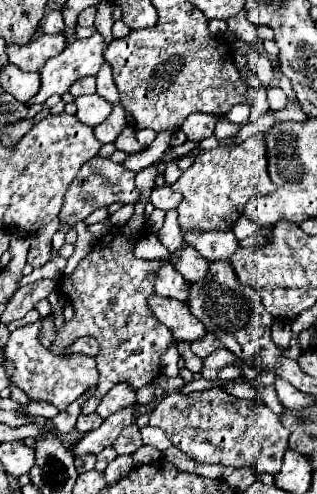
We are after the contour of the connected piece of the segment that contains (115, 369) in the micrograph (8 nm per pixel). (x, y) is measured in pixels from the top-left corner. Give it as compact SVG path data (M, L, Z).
M145 167L135 175L135 187L139 191L139 201L133 203L135 211L133 217L119 227L111 227L107 235L103 235L99 241L95 241L93 249L83 257L77 265L77 269L71 275L61 275L59 279L59 293L65 301L73 303L75 315L71 321L65 321L63 329L57 333L57 341L51 347L53 353L61 355L61 347L73 343L79 337L95 337L101 345L97 359L97 371L99 371L99 385L97 393L83 405L83 413L93 413L99 405L99 399L121 381L127 381L133 385L133 389L139 389L147 383L153 383L161 369L161 357L173 343L171 331L163 323L155 319L149 307L149 297L155 295L155 279L157 271L167 263L167 259L139 259L133 255L133 249L139 241L139 235L131 233L143 233L145 227L145 203L149 201L149 195L155 185L157 169Z

